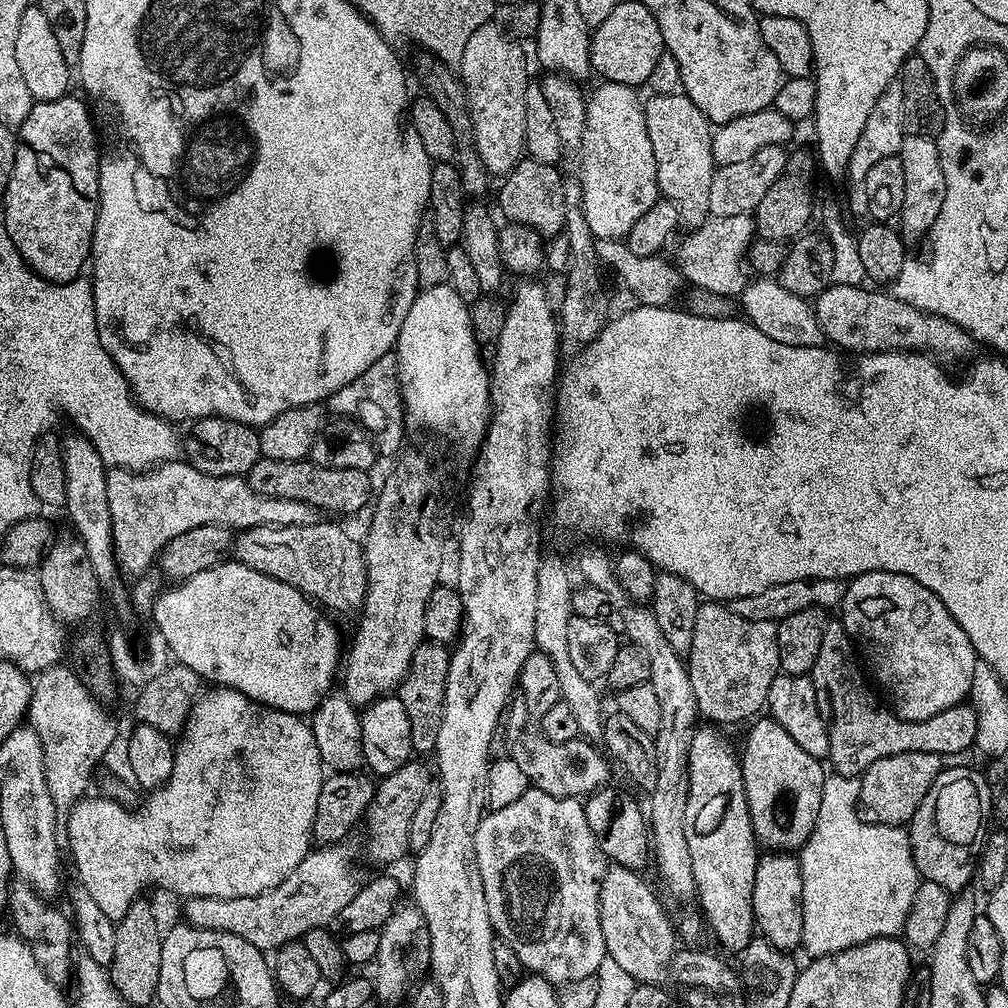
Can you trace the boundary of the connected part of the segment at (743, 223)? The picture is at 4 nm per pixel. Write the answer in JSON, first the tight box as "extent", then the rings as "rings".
{"extent":[674,216,753,297],"rings":[[[748,216],[712,218],[687,235],[674,258],[683,279],[689,285],[692,283],[694,287],[704,292],[713,292],[716,296],[739,297],[746,283],[744,272],[740,269],[740,255],[743,252],[745,255],[753,243],[753,221]]]}

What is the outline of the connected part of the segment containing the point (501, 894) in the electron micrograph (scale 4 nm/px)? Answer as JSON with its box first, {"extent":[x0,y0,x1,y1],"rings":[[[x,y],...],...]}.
{"extent":[476,786,606,986],"rings":[[[531,786],[525,790],[522,798],[510,802],[510,806],[502,806],[502,810],[491,810],[485,814],[476,831],[476,861],[486,894],[486,906],[490,914],[493,933],[503,943],[508,944],[510,950],[514,950],[514,954],[518,954],[518,958],[529,973],[545,976],[553,986],[574,982],[574,978],[596,975],[598,966],[602,966],[602,958],[606,954],[606,942],[602,938],[602,918],[600,917],[600,884],[604,881],[606,861],[604,853],[600,850],[597,833],[594,834],[592,831],[594,831],[594,825],[586,822],[584,805],[577,797],[558,798],[554,794],[546,794]]]}

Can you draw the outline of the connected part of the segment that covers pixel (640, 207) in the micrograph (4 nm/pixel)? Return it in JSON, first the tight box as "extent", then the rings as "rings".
{"extent":[578,82,660,239],"rings":[[[600,82],[597,85],[592,96],[590,92],[586,100],[586,130],[582,134],[578,153],[582,166],[578,170],[582,190],[581,205],[595,239],[623,239],[634,223],[660,198],[657,163],[654,162],[654,146],[650,146],[650,134],[646,134],[644,105],[641,97],[636,97],[637,89],[631,84]]]}

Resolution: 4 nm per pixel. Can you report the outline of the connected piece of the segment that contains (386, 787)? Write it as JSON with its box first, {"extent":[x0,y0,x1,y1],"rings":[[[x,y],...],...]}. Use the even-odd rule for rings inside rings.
{"extent":[368,758,434,864],"rings":[[[420,758],[408,760],[394,774],[383,777],[376,784],[376,795],[370,805],[368,820],[368,856],[376,864],[392,864],[410,852],[410,822],[414,818],[414,810],[422,803],[422,798],[433,791],[434,772],[423,764]]]}

